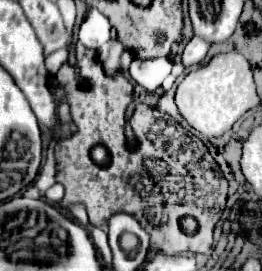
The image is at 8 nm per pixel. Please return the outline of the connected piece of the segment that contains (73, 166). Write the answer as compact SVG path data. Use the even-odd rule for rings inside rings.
M76 42L76 62L78 62L78 70L72 68L68 62L64 62L56 74L60 86L66 92L72 120L78 126L76 134L72 134L66 140L60 140L54 148L56 164L58 164L56 182L60 182L66 190L64 204L72 204L72 202L86 204L90 212L90 224L102 230L106 230L106 220L114 212L128 212L136 216L142 228L150 234L152 248L164 254L182 254L182 252L208 254L214 244L214 226L226 208L230 184L220 172L206 144L198 136L188 132L182 124L178 124L172 116L160 112L158 108L138 104L130 118L130 126L134 130L134 142L136 142L134 148L130 148L124 126L126 126L126 110L134 98L134 86L124 76L120 76L120 80L110 80L108 76L104 76L104 70L96 52L90 48L84 48L80 42ZM96 144L102 144L108 148L108 154L110 154L108 166L98 166L90 158L90 148ZM188 214L198 220L198 232L194 236L184 234L180 228L180 218Z

